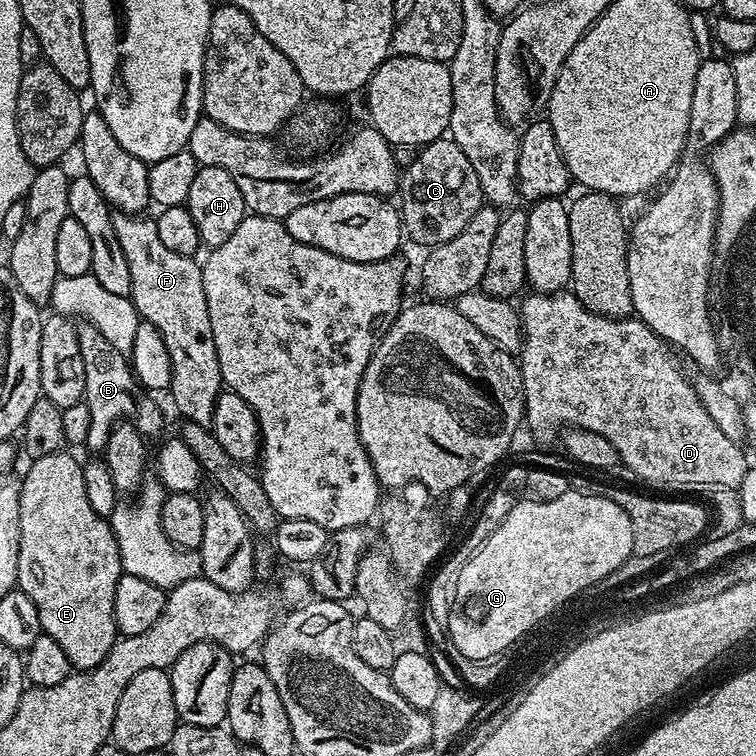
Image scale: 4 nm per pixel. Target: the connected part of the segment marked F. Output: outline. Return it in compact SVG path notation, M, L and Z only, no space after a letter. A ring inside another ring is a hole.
M116 212L113 215L114 234L118 234L118 246L126 254L130 265L130 286L132 305L140 315L141 321L150 323L162 338L170 358L170 395L172 404L181 412L181 417L194 418L197 424L211 425L214 402L220 396L224 379L218 366L218 350L214 350L214 330L210 330L210 310L206 310L206 290L202 286L202 267L193 257L174 254L162 243L155 219L144 214Z

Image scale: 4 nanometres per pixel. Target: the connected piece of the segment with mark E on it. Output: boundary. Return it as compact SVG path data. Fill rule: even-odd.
M55 452L32 460L28 473L20 480L20 549L16 582L19 591L24 592L38 610L41 633L62 646L73 669L85 670L102 663L118 639L114 594L124 567L112 525L105 517L94 514L86 499L81 461L76 461L70 452Z

